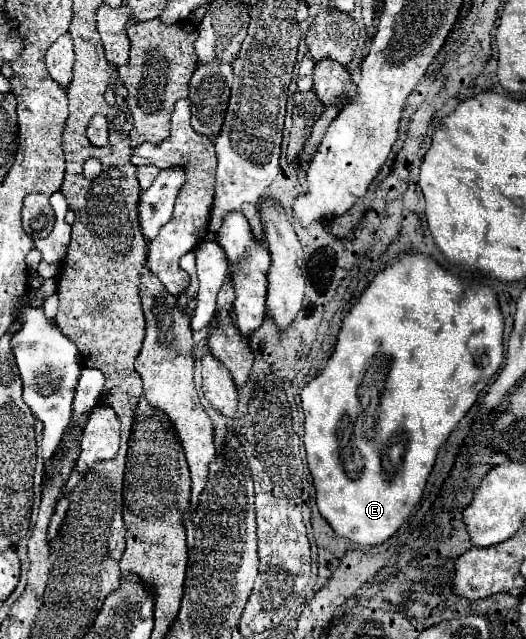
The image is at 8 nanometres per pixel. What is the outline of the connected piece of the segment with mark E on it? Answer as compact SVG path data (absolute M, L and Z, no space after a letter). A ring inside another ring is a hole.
M412 253L400 255L398 261L388 263L386 269L374 277L370 287L360 295L360 299L354 303L354 307L346 315L340 335L338 335L336 349L334 349L332 357L328 359L324 371L316 379L312 379L300 393L302 409L306 415L304 447L306 447L306 455L308 455L308 469L314 479L314 487L316 487L316 505L318 505L320 515L330 523L330 527L334 529L334 533L338 537L344 537L360 547L382 545L408 519L410 511L422 497L424 485L434 469L440 447L448 441L450 433L456 429L460 419L476 403L478 393L486 387L486 383L494 377L494 373L502 365L502 359L504 359L502 331L504 331L504 319L498 309L496 293L490 287L468 285L468 283L460 281L458 277L450 275L440 265L436 265L430 257L412 255Z

